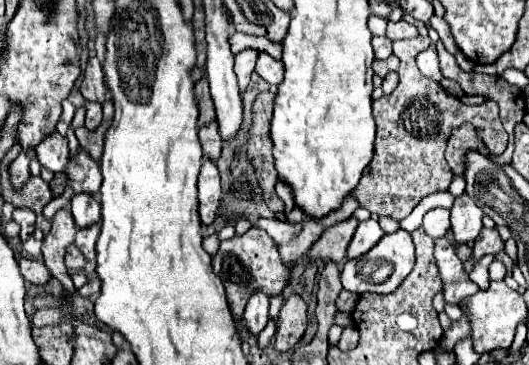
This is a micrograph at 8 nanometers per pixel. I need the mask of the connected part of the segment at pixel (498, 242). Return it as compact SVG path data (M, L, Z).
M482 229L480 235L476 237L476 243L474 243L474 249L472 249L472 261L464 263L464 269L466 273L470 273L470 269L474 269L474 265L486 255L486 253L498 253L500 249L504 249L504 241L500 239L498 231L496 229Z

